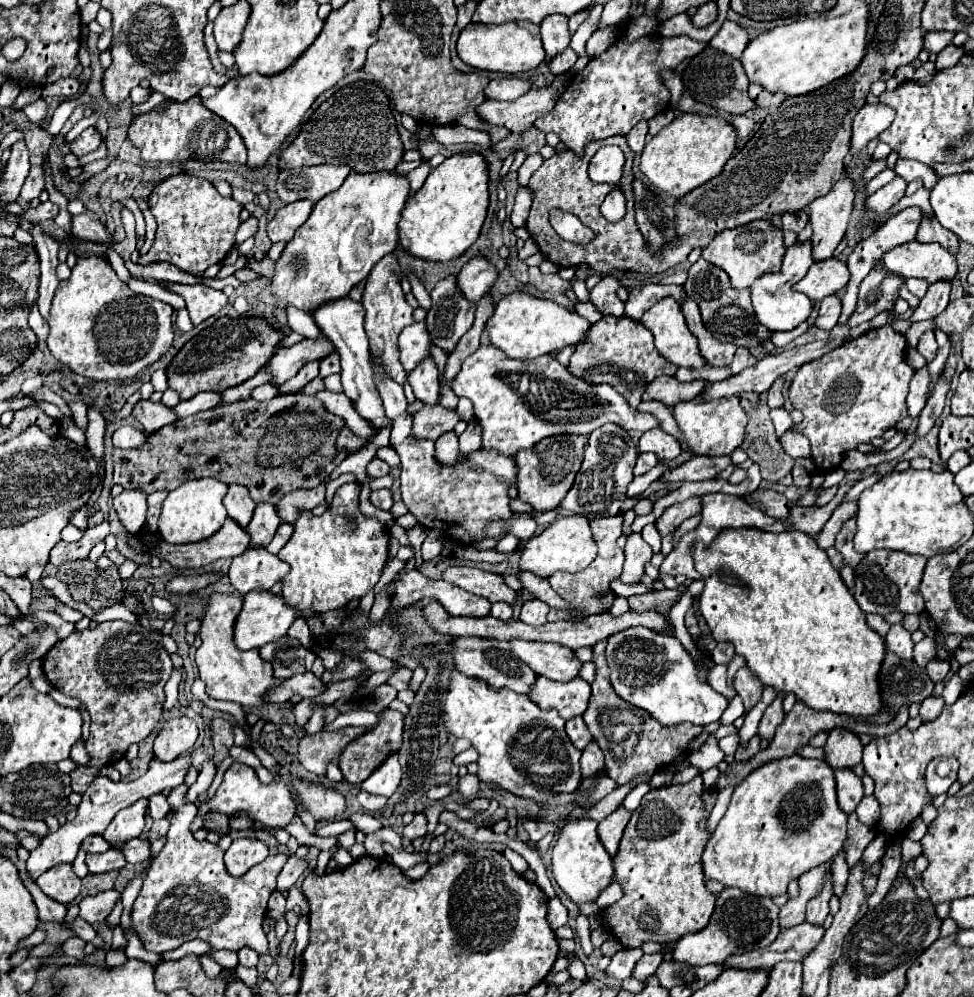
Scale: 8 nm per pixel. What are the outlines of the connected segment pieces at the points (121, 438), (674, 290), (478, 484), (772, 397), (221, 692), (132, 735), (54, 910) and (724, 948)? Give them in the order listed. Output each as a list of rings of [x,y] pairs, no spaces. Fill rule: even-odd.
[[[121,427],[113,433],[113,445],[121,447],[121,449],[133,449],[133,447],[141,447],[145,443],[145,433],[135,429],[135,427]]]
[[[643,285],[629,287],[629,299],[625,301],[625,315],[639,321],[647,309],[651,309],[657,301],[665,297],[673,297],[681,303],[681,287],[679,285]]]
[[[373,355],[369,357],[369,365],[373,369],[373,381],[381,395],[385,413],[395,421],[391,445],[401,457],[401,493],[409,513],[413,513],[425,527],[439,527],[445,535],[451,535],[461,543],[483,539],[483,527],[487,521],[509,519],[511,509],[507,487],[511,481],[515,481],[515,461],[501,459],[501,455],[489,455],[489,451],[479,449],[467,457],[459,457],[459,465],[455,467],[441,467],[433,457],[433,441],[415,441],[409,437],[411,417],[405,415],[407,399],[403,387],[387,375],[385,367],[377,363]]]
[[[781,375],[781,377],[773,383],[773,387],[769,389],[769,407],[781,407],[781,405],[783,405],[783,395],[781,395],[783,383],[785,383],[785,375]]]
[[[211,595],[207,613],[203,617],[203,625],[199,629],[199,635],[203,639],[201,647],[195,653],[195,663],[199,669],[199,679],[205,683],[205,691],[211,699],[221,699],[221,701],[233,701],[243,707],[261,707],[267,703],[265,695],[281,685],[273,675],[273,665],[265,659],[261,659],[259,649],[249,649],[241,651],[237,649],[233,641],[233,629],[237,615],[241,613],[243,599],[241,597],[231,597],[231,595]]]
[[[107,621],[99,623],[95,629],[85,629],[81,633],[73,631],[67,639],[53,645],[53,649],[43,657],[43,671],[47,681],[59,689],[61,693],[79,699],[89,715],[91,715],[91,735],[87,739],[87,765],[77,765],[71,775],[71,787],[75,793],[85,793],[89,783],[99,775],[99,771],[107,765],[113,765],[121,757],[131,743],[143,741],[161,719],[161,705],[165,701],[163,687],[173,673],[173,663],[163,643],[155,633],[145,629],[143,625],[133,625],[125,621]]]
[[[23,879],[23,883],[27,885],[27,889],[31,891],[33,899],[35,899],[35,905],[39,909],[39,917],[43,921],[57,921],[57,923],[63,923],[63,917],[65,917],[65,907],[53,899],[49,899],[37,885],[35,881],[29,881],[29,879]]]
[[[723,889],[715,901],[715,911],[711,921],[705,929],[697,933],[683,935],[671,953],[673,961],[687,963],[687,965],[709,965],[709,963],[723,963],[727,957],[743,955],[753,949],[763,949],[779,935],[777,923],[779,907],[765,897],[747,895],[739,889]]]

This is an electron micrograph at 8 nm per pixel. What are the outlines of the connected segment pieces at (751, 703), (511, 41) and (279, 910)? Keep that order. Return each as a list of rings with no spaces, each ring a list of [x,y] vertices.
[[[741,667],[735,675],[735,691],[741,695],[745,711],[749,713],[761,701],[763,683],[757,679],[757,675],[753,675],[749,667]]]
[[[501,23],[501,25],[467,25],[457,41],[457,53],[463,63],[499,73],[523,73],[537,69],[545,61],[539,27],[535,23]]]
[[[275,891],[271,897],[269,897],[269,917],[283,917],[285,913],[285,897]]]

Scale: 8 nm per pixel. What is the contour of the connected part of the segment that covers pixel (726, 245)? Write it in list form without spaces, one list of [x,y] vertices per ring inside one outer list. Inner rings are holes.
[[[759,219],[759,221],[751,221],[747,225],[735,227],[735,229],[727,229],[723,233],[719,233],[705,249],[703,249],[703,259],[721,267],[729,279],[733,289],[741,291],[753,285],[755,279],[759,279],[765,273],[771,271],[779,271],[781,269],[781,261],[783,261],[783,253],[785,253],[785,245],[783,245],[783,233],[781,229],[773,227],[769,219]]]

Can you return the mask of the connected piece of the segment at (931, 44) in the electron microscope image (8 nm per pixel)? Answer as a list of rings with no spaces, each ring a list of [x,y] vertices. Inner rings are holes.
[[[927,33],[925,35],[925,39],[923,39],[923,43],[925,43],[925,49],[929,51],[929,53],[939,53],[943,47],[947,47],[949,43],[951,43],[951,37],[953,37],[953,33]]]

